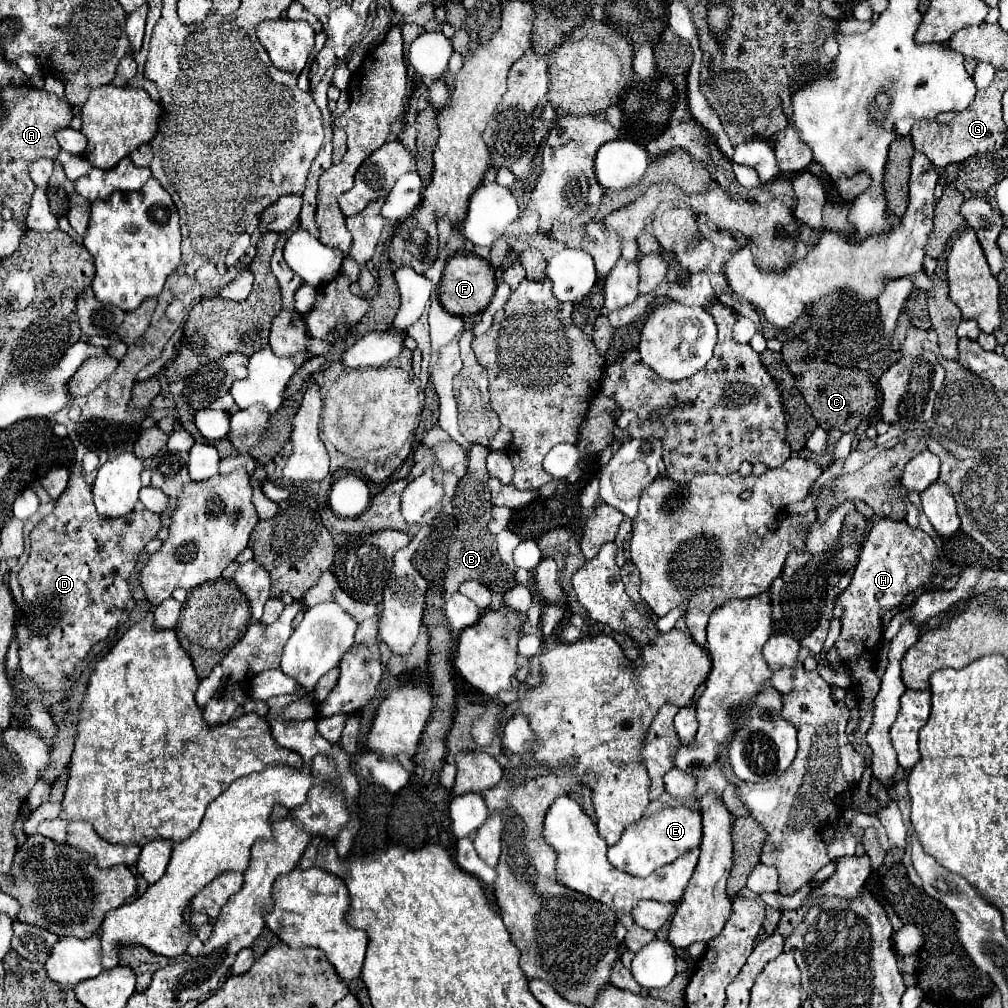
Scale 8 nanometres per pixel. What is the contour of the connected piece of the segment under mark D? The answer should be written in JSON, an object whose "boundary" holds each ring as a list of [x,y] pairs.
{"boundary":[[[71,468],[67,490],[57,498],[55,508],[31,530],[31,552],[27,564],[19,572],[19,586],[23,592],[23,608],[15,620],[15,638],[19,640],[19,672],[27,682],[33,682],[43,692],[61,690],[73,676],[75,666],[87,652],[107,638],[111,628],[123,624],[135,600],[131,596],[129,578],[145,544],[161,530],[161,516],[149,510],[133,510],[121,518],[99,516],[93,504],[91,484],[83,474]]]}

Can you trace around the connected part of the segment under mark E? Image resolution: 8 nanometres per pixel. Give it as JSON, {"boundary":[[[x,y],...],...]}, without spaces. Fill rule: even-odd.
{"boundary":[[[685,806],[663,808],[651,816],[641,818],[635,824],[627,826],[623,830],[619,842],[615,846],[609,846],[607,858],[615,868],[643,878],[643,876],[651,874],[655,868],[673,862],[679,854],[699,846],[699,838],[701,838],[701,818],[699,818],[697,810],[691,810]]]}

